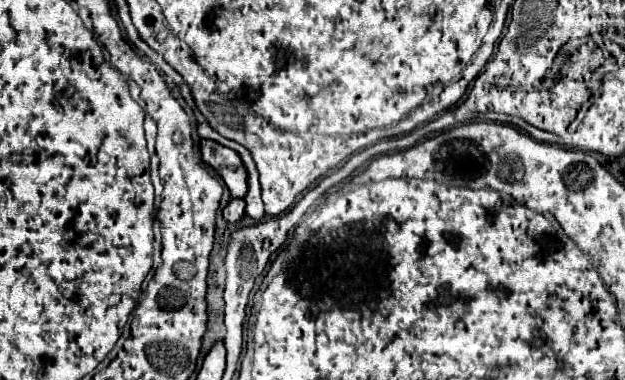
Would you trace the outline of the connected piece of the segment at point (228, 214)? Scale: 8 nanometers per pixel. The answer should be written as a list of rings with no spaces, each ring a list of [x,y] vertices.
[[[231,200],[229,206],[223,210],[223,218],[231,224],[241,222],[245,216],[245,200]]]

